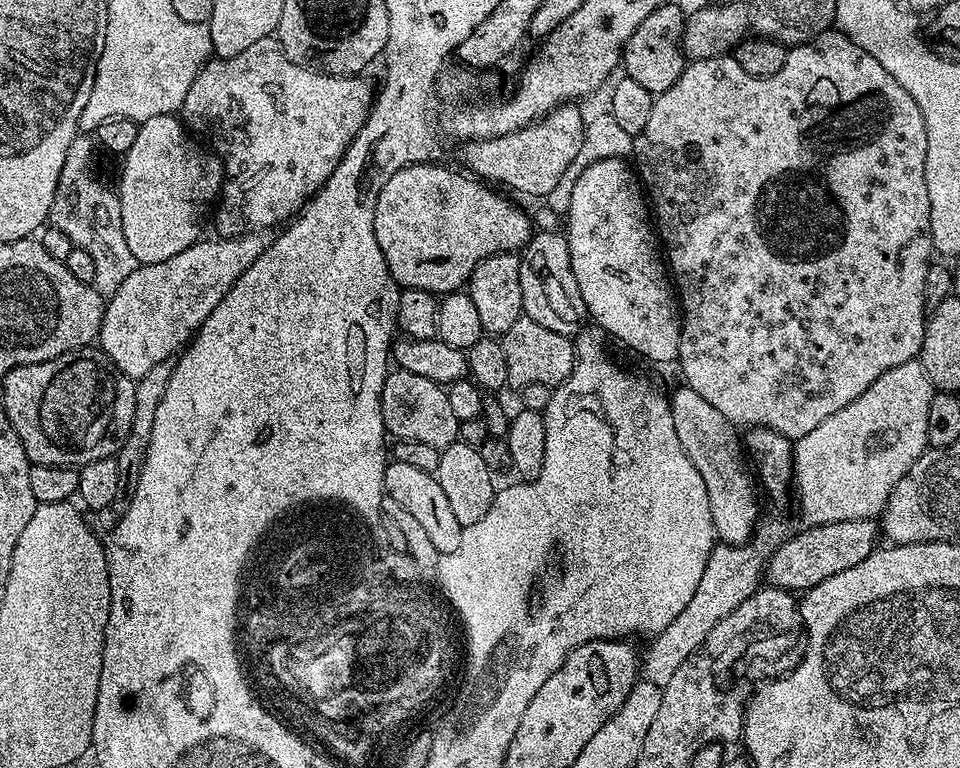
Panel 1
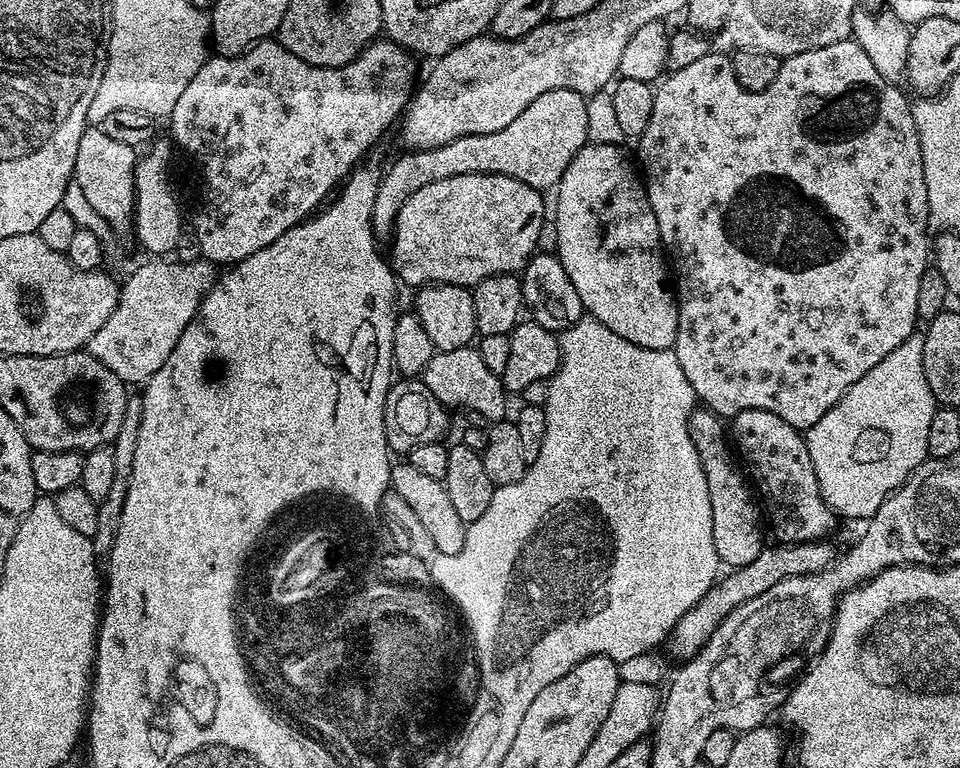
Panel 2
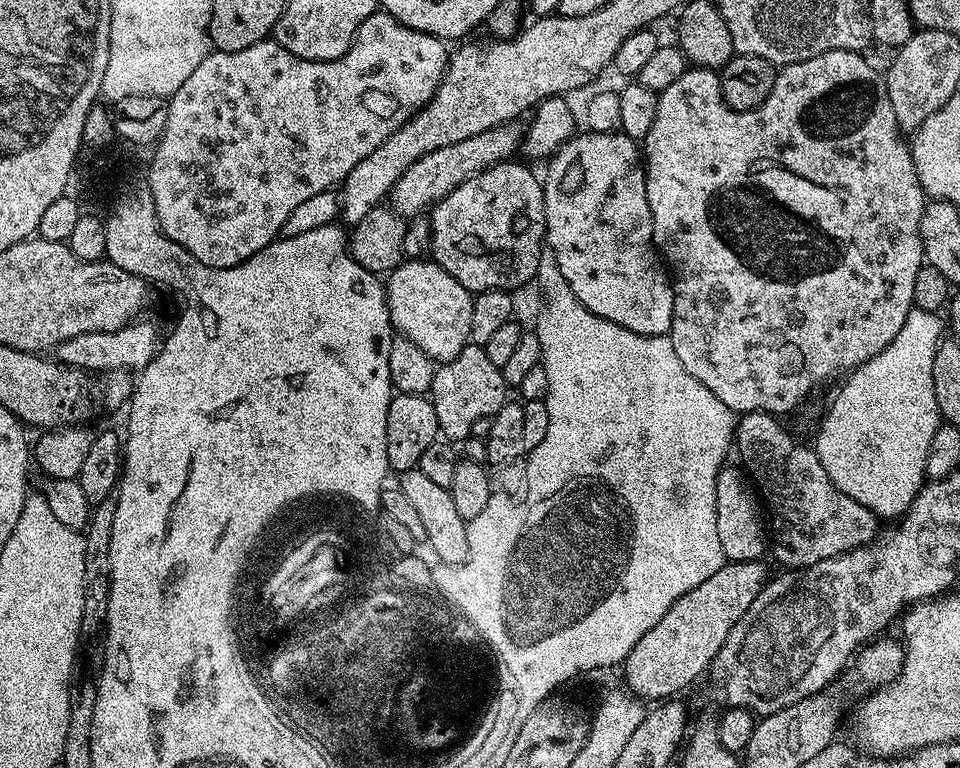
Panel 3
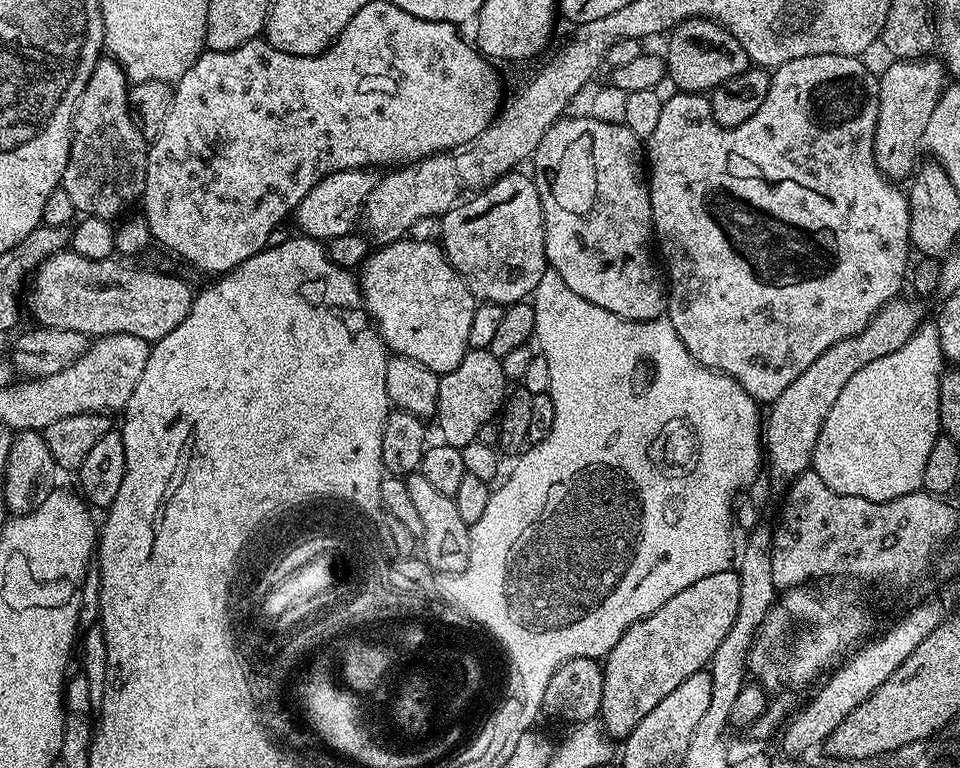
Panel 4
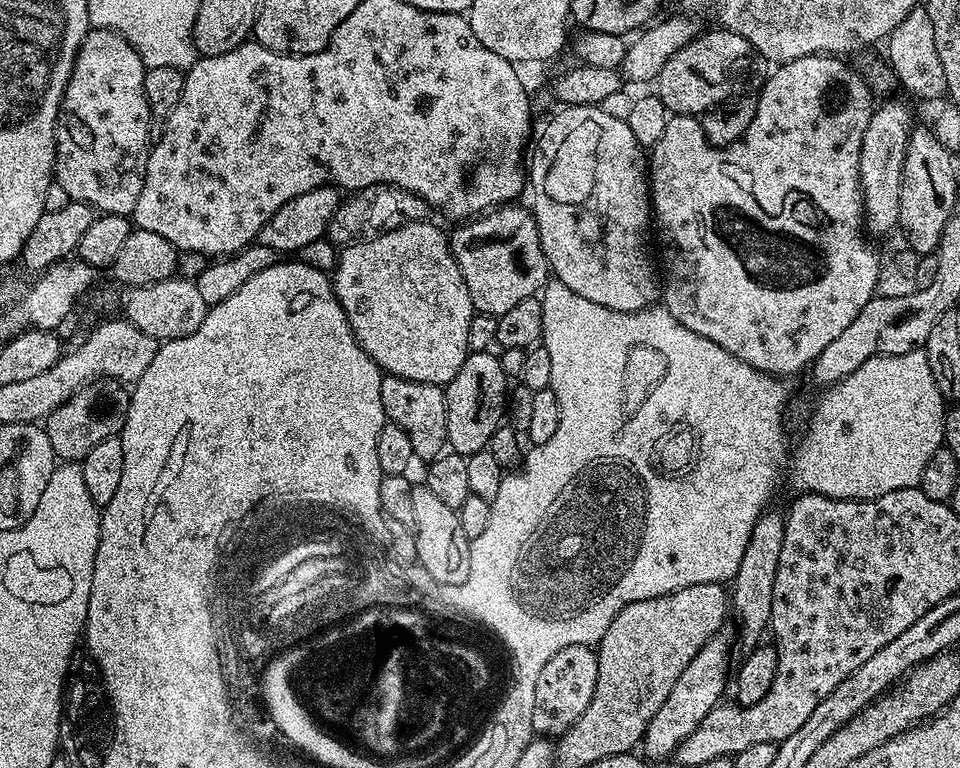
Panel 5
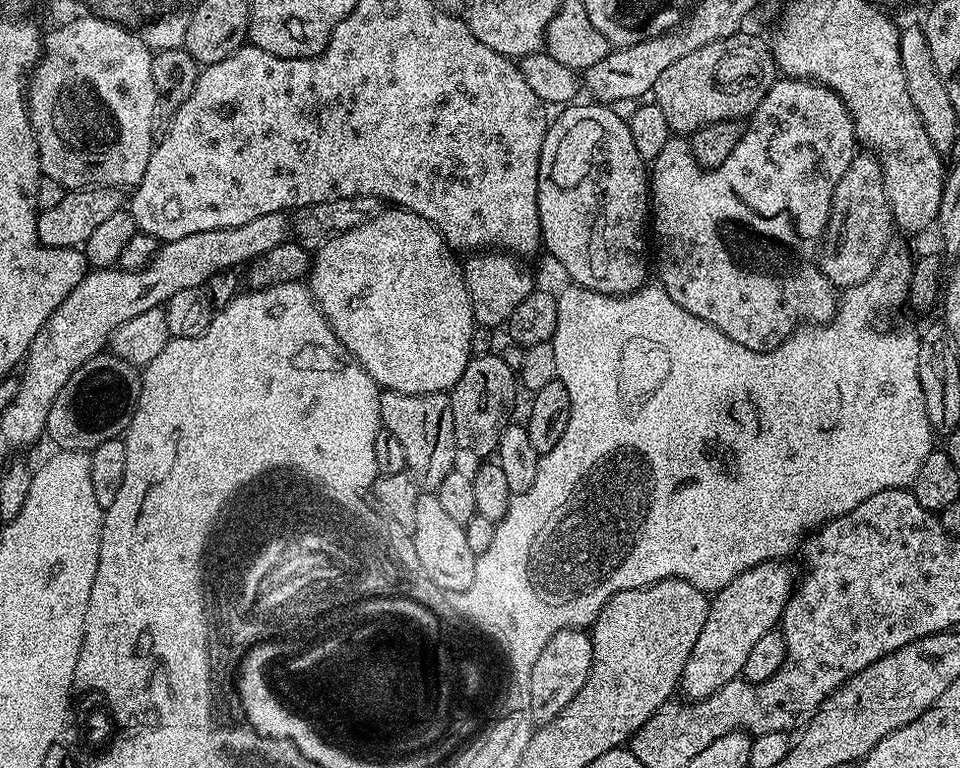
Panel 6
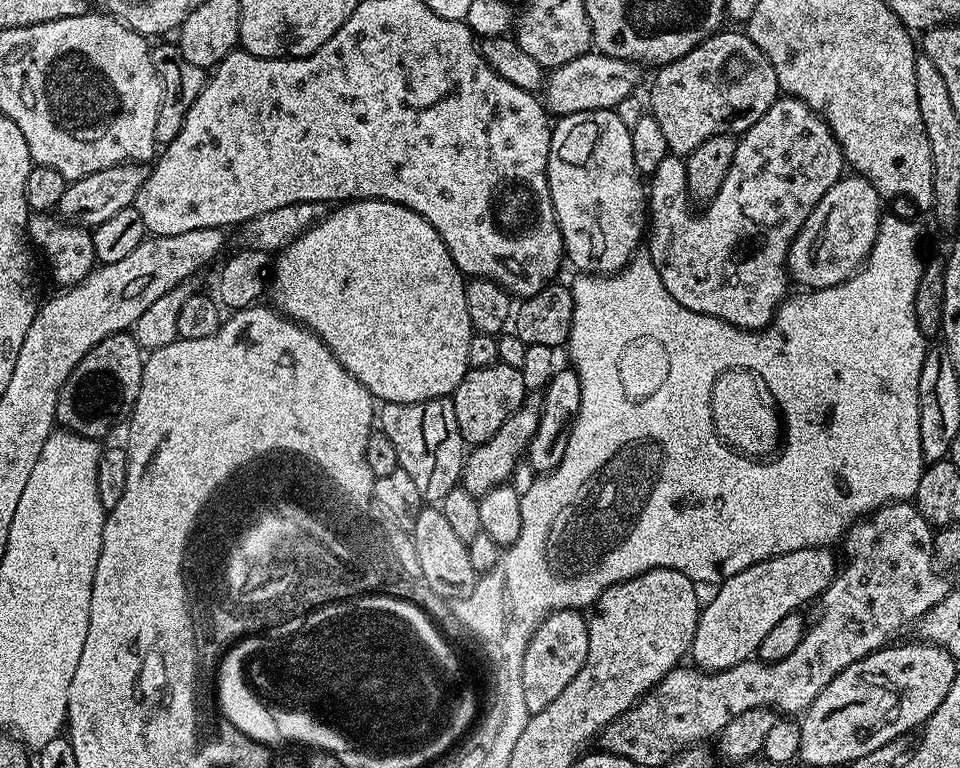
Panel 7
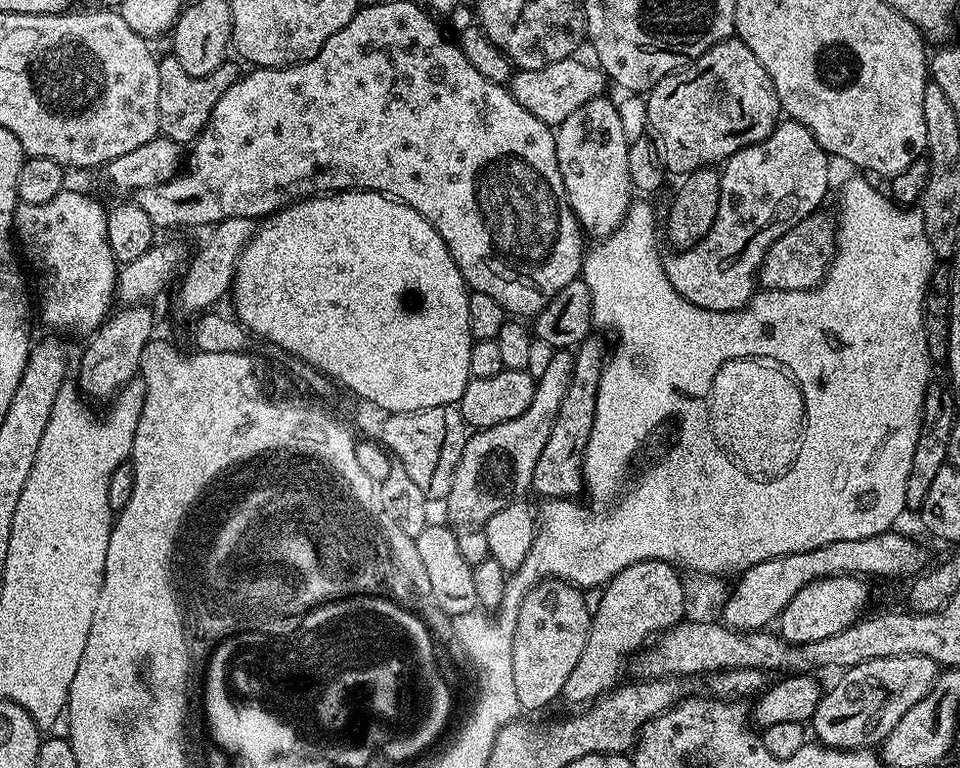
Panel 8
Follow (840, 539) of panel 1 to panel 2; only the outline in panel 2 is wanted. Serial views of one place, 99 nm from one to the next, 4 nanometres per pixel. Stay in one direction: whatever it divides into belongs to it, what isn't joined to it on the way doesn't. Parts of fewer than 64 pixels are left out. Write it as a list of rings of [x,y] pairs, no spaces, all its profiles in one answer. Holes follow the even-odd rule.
[[[827,539],[814,542],[802,542],[801,544],[769,543],[763,547],[758,558],[741,568],[733,568],[728,572],[729,576],[721,575],[710,590],[696,603],[674,626],[670,637],[670,645],[676,651],[677,661],[683,662],[697,656],[706,642],[714,634],[714,630],[725,620],[731,612],[742,602],[762,594],[762,590],[770,590],[770,586],[782,582],[791,576],[805,576],[806,574],[818,574],[826,570],[837,559],[838,551]]]

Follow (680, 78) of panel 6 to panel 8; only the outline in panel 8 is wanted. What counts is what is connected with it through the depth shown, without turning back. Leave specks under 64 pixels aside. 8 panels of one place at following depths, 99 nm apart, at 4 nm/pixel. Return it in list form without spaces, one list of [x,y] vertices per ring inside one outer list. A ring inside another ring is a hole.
[[[739,38],[718,42],[713,48],[706,50],[706,54],[702,54],[697,60],[687,64],[685,68],[679,68],[677,72],[670,72],[666,78],[662,78],[654,87],[648,89],[646,99],[648,101],[648,126],[651,135],[658,138],[658,144],[662,149],[664,158],[664,166],[669,173],[687,174],[699,168],[719,165],[721,162],[730,159],[738,150],[762,142],[776,129],[776,125],[782,116],[780,99],[774,90],[774,82],[770,82],[770,74],[766,74],[762,62],[758,62],[758,58],[754,58],[750,46],[746,46]]]

